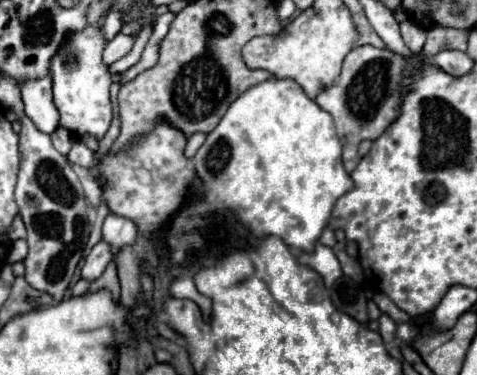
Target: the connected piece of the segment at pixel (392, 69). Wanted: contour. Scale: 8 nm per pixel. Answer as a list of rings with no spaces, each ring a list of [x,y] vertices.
[[[357,46],[353,48],[345,60],[341,74],[337,82],[329,88],[325,88],[315,102],[319,108],[329,112],[335,120],[337,134],[343,142],[343,164],[347,172],[353,172],[353,168],[359,162],[357,146],[361,140],[375,140],[383,134],[383,130],[397,118],[399,114],[399,100],[401,100],[401,88],[399,80],[405,68],[405,60],[391,50],[379,50],[373,46]]]

